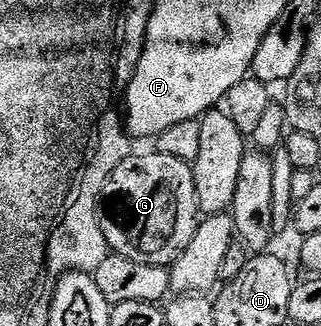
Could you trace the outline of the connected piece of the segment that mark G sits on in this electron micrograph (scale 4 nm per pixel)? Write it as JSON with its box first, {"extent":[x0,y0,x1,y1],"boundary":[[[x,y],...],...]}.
{"extent":[98,150,200,268],"boundary":[[[156,150],[131,154],[106,179],[98,198],[98,217],[113,255],[161,268],[173,265],[200,223],[193,167]]]}

